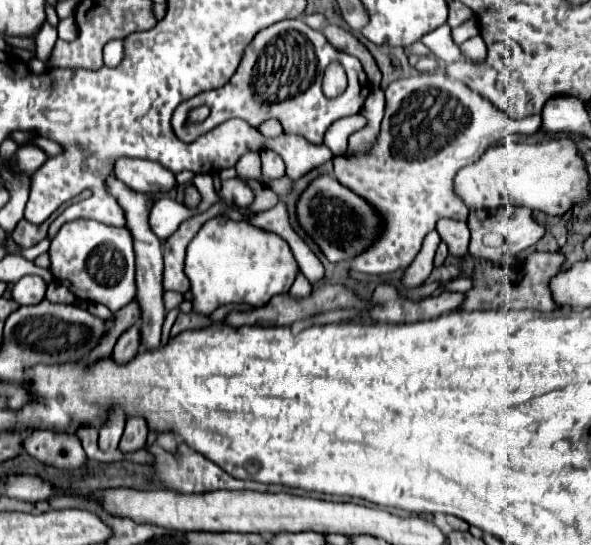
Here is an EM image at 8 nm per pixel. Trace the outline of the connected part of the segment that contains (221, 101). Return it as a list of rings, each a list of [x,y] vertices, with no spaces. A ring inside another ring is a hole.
[[[299,18],[281,20],[269,26],[267,30],[261,30],[253,38],[253,42],[245,50],[245,56],[235,76],[223,88],[201,92],[195,98],[183,100],[171,116],[171,126],[179,140],[193,142],[201,134],[213,130],[215,126],[231,118],[241,118],[255,128],[269,118],[277,118],[283,124],[285,132],[295,132],[305,136],[313,144],[321,144],[327,128],[335,120],[361,112],[369,92],[371,88],[367,86],[367,76],[355,56],[335,50],[335,46],[327,42],[323,32],[309,28]],[[331,62],[339,62],[347,74],[347,88],[341,96],[335,98],[327,98],[321,90],[323,72]],[[197,106],[209,106],[211,114],[201,124],[189,124],[185,120],[187,112]]]

